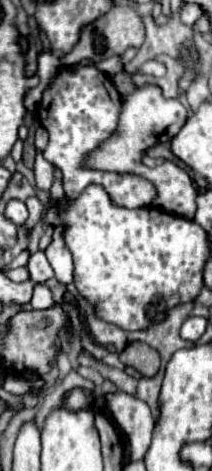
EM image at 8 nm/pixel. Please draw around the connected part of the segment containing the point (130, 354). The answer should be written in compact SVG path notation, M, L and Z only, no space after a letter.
M131 342L131 346L127 346L127 350L123 350L119 354L119 360L125 366L133 366L135 370L139 370L145 378L151 378L159 372L157 350L151 350L151 346L143 344L143 342Z

